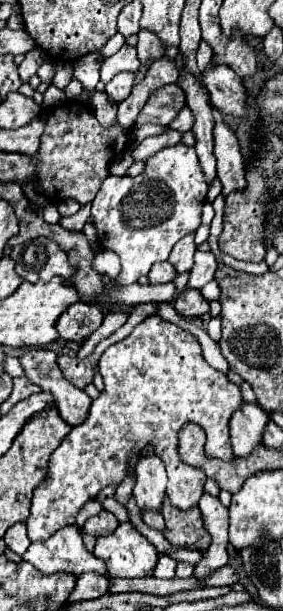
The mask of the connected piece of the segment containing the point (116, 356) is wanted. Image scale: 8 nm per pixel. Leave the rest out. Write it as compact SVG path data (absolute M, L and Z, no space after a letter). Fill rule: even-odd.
M152 315L144 319L132 331L130 337L110 345L102 353L100 375L106 387L100 393L100 397L92 403L90 417L86 419L84 425L74 427L64 437L64 441L52 453L48 461L50 467L48 467L46 479L42 481L42 485L34 489L30 517L26 519L30 541L44 541L58 529L72 525L76 521L76 513L86 501L94 499L106 485L122 483L130 451L136 451L138 453L136 457L142 457L142 455L162 457L162 461L166 463L166 471L168 471L168 497L174 507L190 509L198 505L198 499L204 493L206 475L202 473L200 467L182 467L182 459L178 455L178 431L186 423L196 423L204 429L206 439L208 439L206 443L208 457L218 457L218 459L234 457L230 449L230 441L228 441L228 421L242 403L240 389L238 385L230 383L224 373L218 373L204 361L198 339L186 333L184 329L180 329L178 325L164 321L160 315Z

